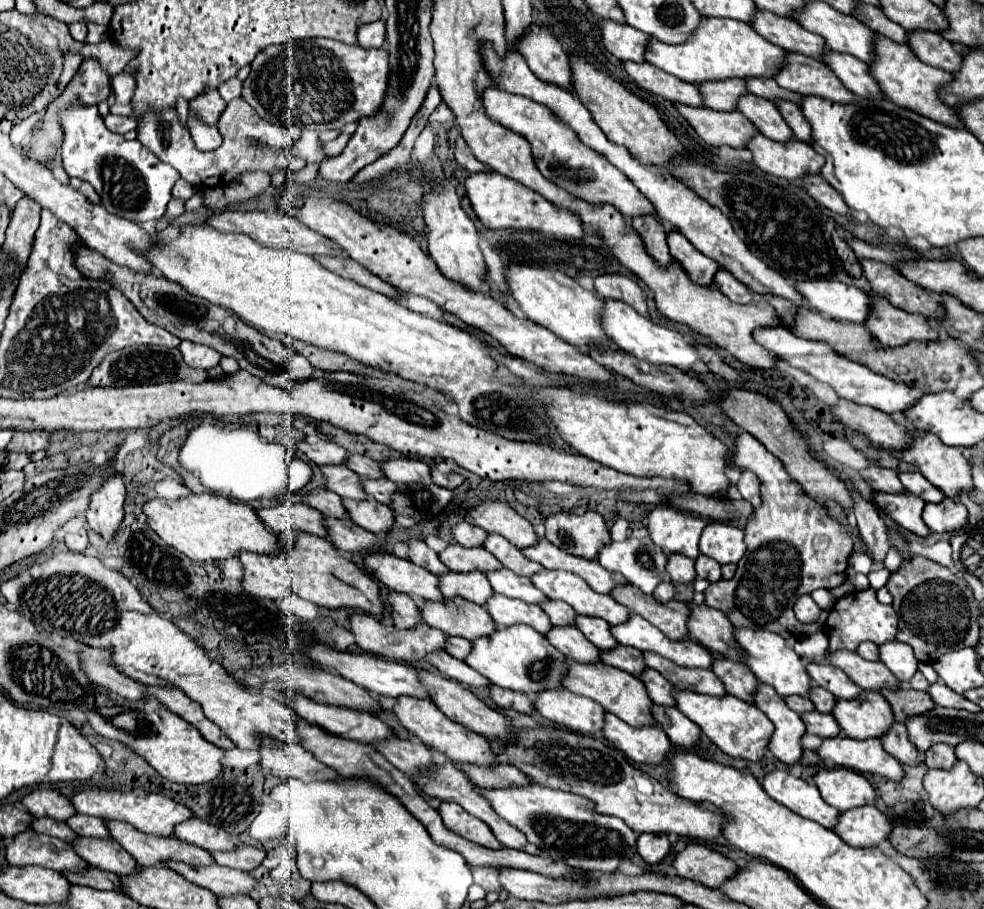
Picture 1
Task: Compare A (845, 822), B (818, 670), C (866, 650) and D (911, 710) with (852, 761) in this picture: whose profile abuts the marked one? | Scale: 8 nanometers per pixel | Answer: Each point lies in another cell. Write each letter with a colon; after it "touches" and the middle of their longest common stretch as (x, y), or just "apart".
A: apart
B: apart
C: apart
D: apart

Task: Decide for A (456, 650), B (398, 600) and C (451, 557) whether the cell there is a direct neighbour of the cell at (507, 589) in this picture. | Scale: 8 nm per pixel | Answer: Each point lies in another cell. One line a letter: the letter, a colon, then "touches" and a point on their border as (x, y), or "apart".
A: apart
B: apart
C: touches (495, 570)

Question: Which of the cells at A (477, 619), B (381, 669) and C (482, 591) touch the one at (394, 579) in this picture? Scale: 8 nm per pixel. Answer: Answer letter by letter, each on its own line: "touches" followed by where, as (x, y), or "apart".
A: touches (432, 600)
B: apart
C: touches (439, 588)

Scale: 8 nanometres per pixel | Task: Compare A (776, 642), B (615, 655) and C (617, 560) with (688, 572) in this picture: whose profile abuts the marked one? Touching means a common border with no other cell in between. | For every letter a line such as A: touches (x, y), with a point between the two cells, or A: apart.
A: apart
B: apart
C: touches (665, 567)

